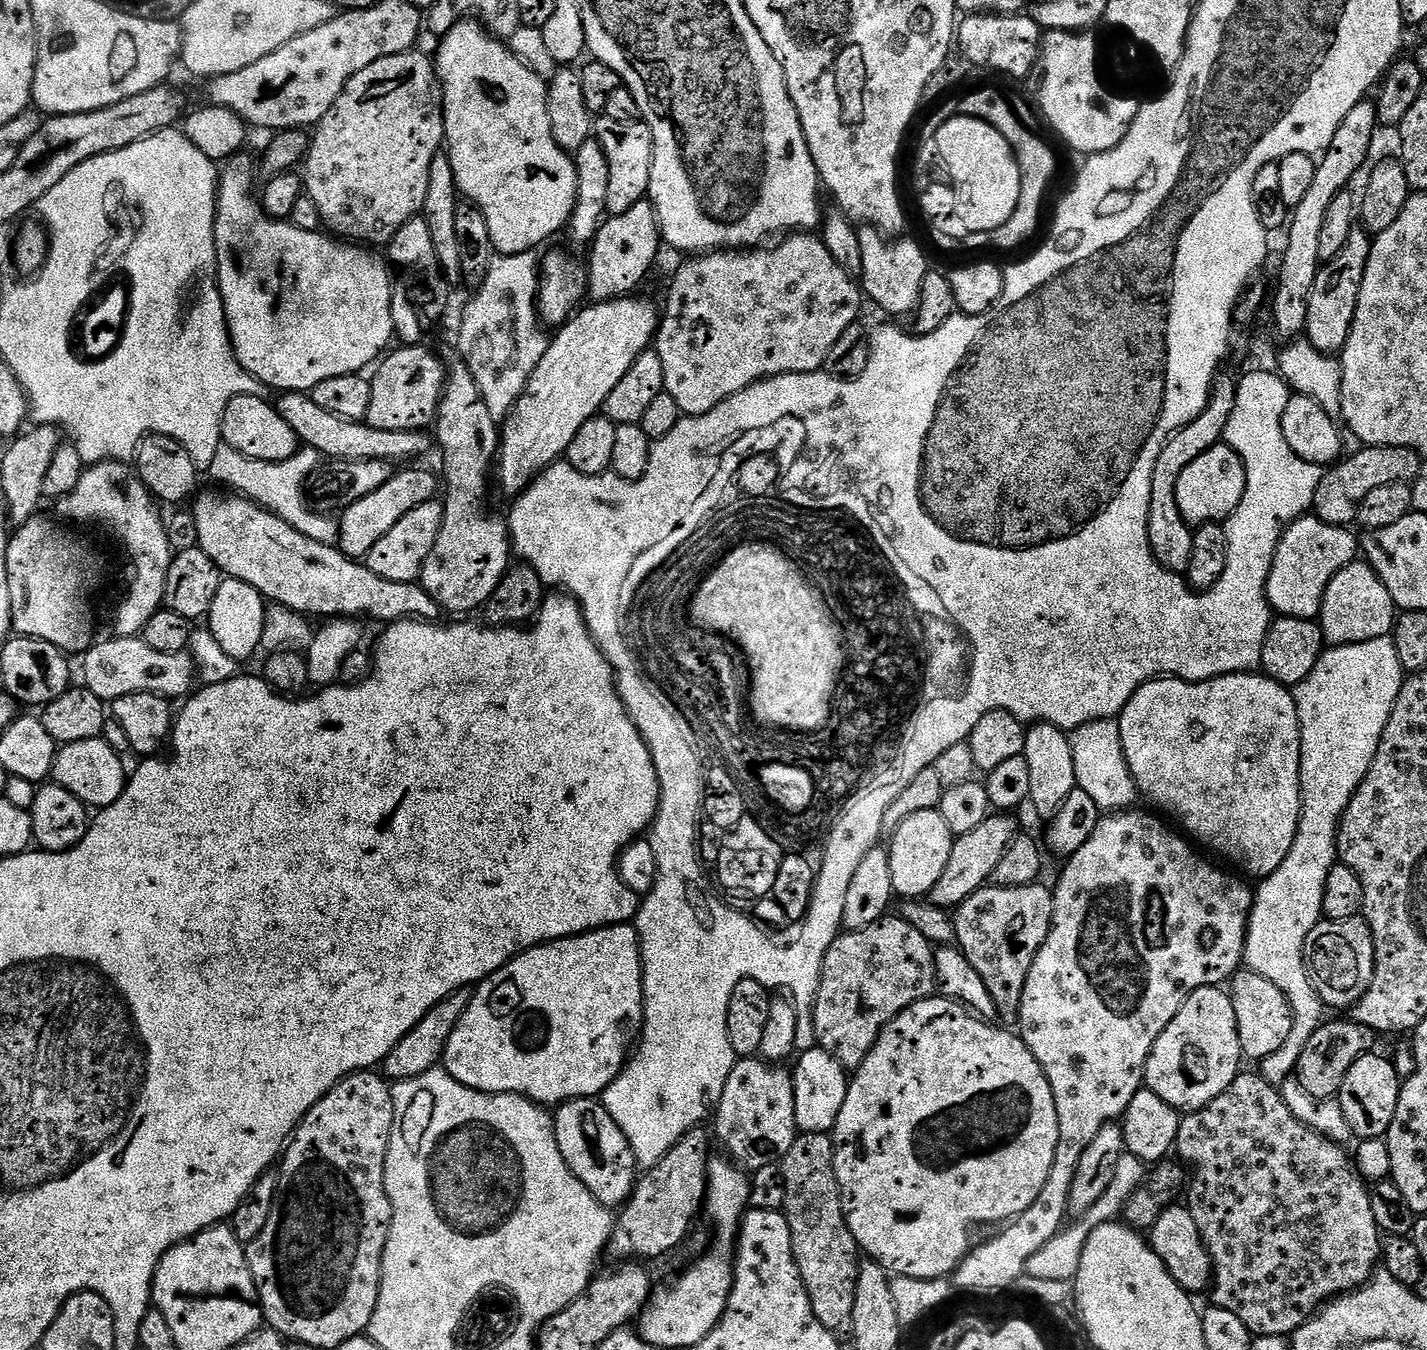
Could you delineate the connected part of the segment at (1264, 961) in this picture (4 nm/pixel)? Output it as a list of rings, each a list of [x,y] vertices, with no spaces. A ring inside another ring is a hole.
[[[1387,635],[1382,638],[1374,638],[1370,642],[1329,647],[1320,653],[1320,660],[1314,666],[1311,674],[1300,684],[1295,685],[1294,688],[1296,709],[1298,710],[1298,718],[1300,719],[1300,821],[1298,822],[1294,844],[1290,846],[1290,854],[1286,854],[1286,862],[1282,862],[1282,866],[1278,866],[1278,870],[1274,874],[1263,877],[1259,881],[1260,889],[1258,887],[1255,889],[1254,899],[1251,901],[1250,911],[1247,915],[1248,933],[1244,935],[1244,955],[1242,959],[1247,971],[1262,974],[1262,978],[1270,978],[1270,982],[1274,982],[1274,986],[1278,986],[1278,990],[1282,990],[1282,994],[1286,994],[1286,1002],[1292,1011],[1293,1036],[1286,1038],[1286,1042],[1279,1054],[1259,1061],[1258,1064],[1259,1071],[1262,1073],[1264,1079],[1269,1080],[1277,1086],[1283,1084],[1285,1080],[1289,1079],[1295,1073],[1298,1058],[1302,1058],[1302,1050],[1306,1050],[1306,1042],[1312,1037],[1314,1030],[1318,1030],[1326,1020],[1326,1015],[1324,1016],[1324,1012],[1326,1013],[1324,999],[1314,990],[1312,980],[1308,977],[1308,968],[1304,964],[1304,943],[1310,934],[1310,930],[1314,930],[1314,926],[1320,923],[1322,919],[1322,890],[1326,888],[1326,874],[1330,874],[1330,870],[1338,862],[1336,855],[1336,830],[1340,827],[1340,819],[1350,802],[1350,798],[1358,790],[1362,778],[1366,778],[1366,774],[1370,770],[1370,762],[1374,762],[1374,754],[1378,754],[1378,742],[1386,730],[1386,722],[1390,722],[1390,714],[1394,710],[1394,702],[1402,690],[1405,679],[1406,673],[1404,667],[1398,662],[1398,650],[1394,646],[1391,635]]]

